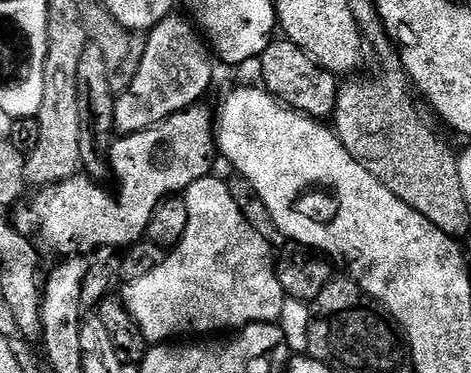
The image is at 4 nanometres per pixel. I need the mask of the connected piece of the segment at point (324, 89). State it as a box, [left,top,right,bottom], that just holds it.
[259,38,339,118]

